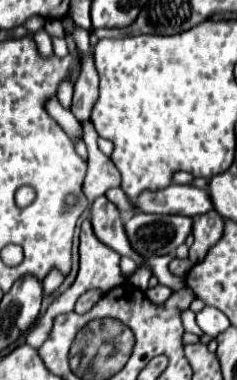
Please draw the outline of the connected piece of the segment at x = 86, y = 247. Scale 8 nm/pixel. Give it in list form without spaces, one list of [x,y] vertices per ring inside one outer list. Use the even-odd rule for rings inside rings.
[[[84,219],[82,231],[80,231],[80,271],[78,271],[78,277],[76,277],[76,281],[72,283],[70,289],[66,289],[62,295],[58,295],[58,297],[54,299],[54,303],[48,307],[46,315],[44,315],[42,319],[38,319],[38,325],[36,325],[36,329],[30,331],[26,343],[30,343],[34,349],[38,349],[38,347],[50,337],[50,331],[52,331],[52,327],[54,327],[54,319],[56,319],[58,315],[62,315],[62,313],[74,311],[74,303],[76,303],[76,299],[78,299],[82,293],[86,293],[86,291],[90,291],[90,289],[100,289],[102,293],[110,293],[112,289],[120,287],[124,281],[126,281],[126,279],[124,279],[124,275],[122,275],[122,271],[120,271],[120,255],[114,253],[114,249],[110,249],[108,245],[104,245],[104,243],[94,235],[94,229],[92,229],[90,219]]]

